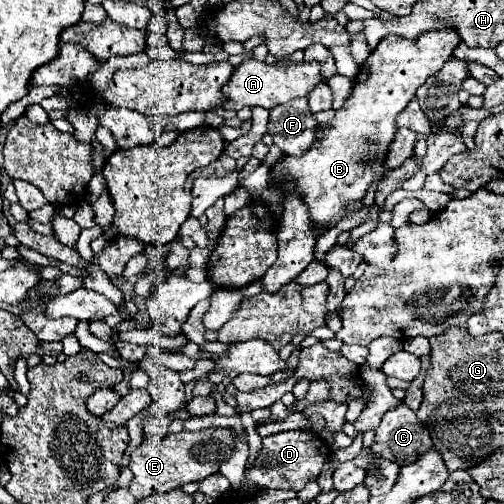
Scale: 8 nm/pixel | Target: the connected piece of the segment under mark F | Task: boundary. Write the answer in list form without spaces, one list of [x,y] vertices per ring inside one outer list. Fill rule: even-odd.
[[[294,98],[270,110],[268,134],[288,156],[302,156],[318,140],[318,122],[310,112],[308,98]]]

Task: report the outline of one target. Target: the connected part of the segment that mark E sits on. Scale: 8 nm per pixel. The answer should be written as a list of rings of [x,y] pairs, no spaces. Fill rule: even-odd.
[[[200,430],[200,432],[178,432],[164,438],[150,436],[130,454],[130,470],[134,474],[130,482],[130,492],[134,498],[142,500],[152,494],[170,492],[188,482],[204,480],[218,472],[220,462],[230,456],[234,446],[234,436],[230,430]]]

